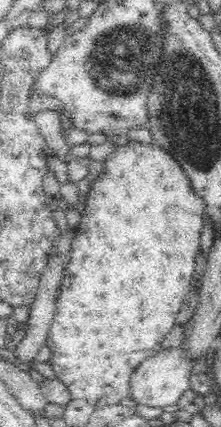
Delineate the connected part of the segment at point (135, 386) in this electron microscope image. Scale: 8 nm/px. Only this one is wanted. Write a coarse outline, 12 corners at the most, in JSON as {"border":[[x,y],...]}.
{"border":[[180,349],[158,351],[127,379],[142,407],[176,405],[191,367]]}

